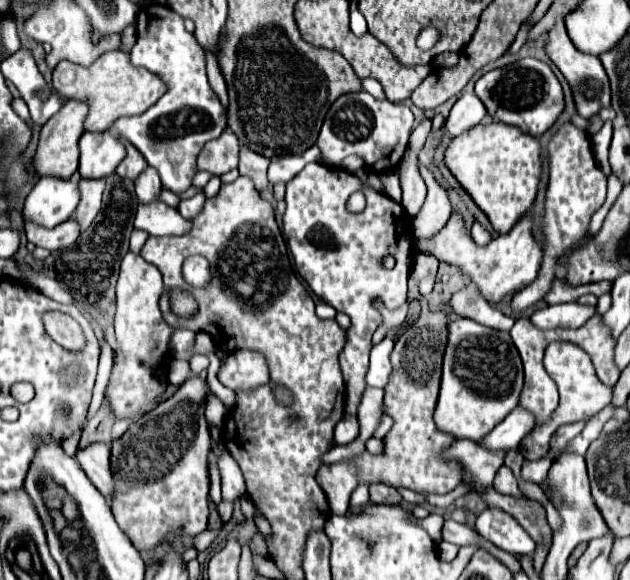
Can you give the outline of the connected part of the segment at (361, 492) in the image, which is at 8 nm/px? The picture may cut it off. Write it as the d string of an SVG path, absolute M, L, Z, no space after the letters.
M359 484L357 488L355 488L355 492L351 494L351 506L365 506L369 502L369 484Z

